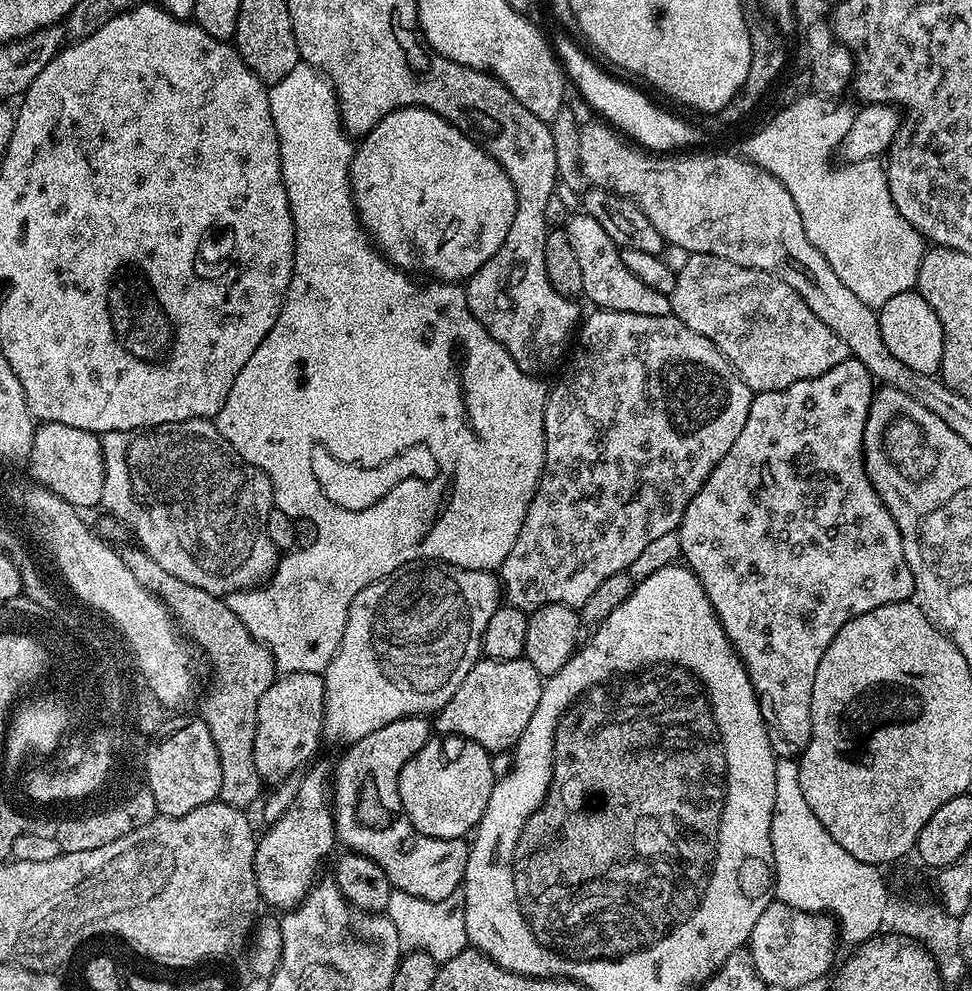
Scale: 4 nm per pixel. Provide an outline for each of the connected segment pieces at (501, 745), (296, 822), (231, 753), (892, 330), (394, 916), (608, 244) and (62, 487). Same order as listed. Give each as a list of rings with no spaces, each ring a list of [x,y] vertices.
[[[481,658],[466,674],[454,696],[435,714],[435,731],[472,740],[491,754],[503,753],[511,749],[526,730],[534,710],[538,710],[538,698],[542,698],[543,689],[544,680],[528,660]]]
[[[331,763],[315,764],[303,773],[296,801],[264,830],[264,836],[262,834],[256,842],[254,874],[261,901],[267,907],[269,904],[272,907],[269,909],[272,910],[287,910],[301,904],[317,879],[316,867],[319,866],[320,859],[330,855],[332,847],[337,847],[338,844],[329,788],[334,768]]]
[[[131,547],[120,552],[122,562],[130,566],[130,570],[140,577],[153,596],[164,601],[181,633],[197,649],[204,648],[209,662],[212,663],[212,685],[204,696],[202,719],[206,726],[210,726],[210,738],[214,738],[214,746],[222,762],[219,799],[238,809],[248,810],[262,796],[262,781],[258,766],[254,764],[254,730],[258,698],[262,698],[262,694],[270,690],[278,675],[276,659],[265,644],[255,640],[250,630],[242,626],[238,614],[230,610],[227,599],[206,594],[206,590],[198,590],[198,586],[190,586],[190,582],[174,578],[174,574],[166,574],[166,570],[157,568],[153,560],[148,559],[143,548]]]
[[[919,291],[894,294],[890,302],[886,302],[878,310],[882,342],[890,349],[890,354],[898,358],[898,362],[910,366],[910,370],[918,370],[927,376],[935,376],[940,371],[942,362],[942,346],[944,345],[944,331],[942,322],[938,322],[938,314],[922,298]]]
[[[394,890],[390,894],[386,915],[394,922],[394,930],[398,930],[401,949],[425,952],[437,962],[443,962],[454,958],[454,954],[462,954],[462,950],[469,947],[463,891],[450,894],[450,898],[427,900]]]
[[[583,210],[569,215],[566,231],[570,238],[570,246],[574,246],[574,254],[578,257],[578,267],[582,269],[583,295],[593,300],[595,307],[610,312],[629,312],[630,314],[646,314],[647,316],[666,316],[671,313],[672,301],[667,296],[658,294],[658,290],[650,290],[646,282],[638,282],[620,257],[621,249],[602,230],[601,224]]]
[[[41,423],[36,430],[31,454],[26,461],[28,473],[40,478],[46,489],[85,510],[102,502],[105,489],[105,462],[101,454],[100,436],[61,423]]]

